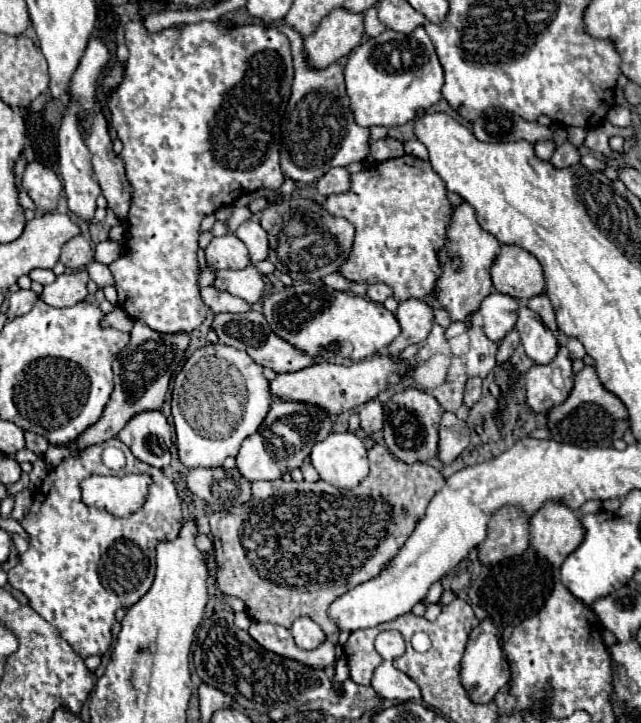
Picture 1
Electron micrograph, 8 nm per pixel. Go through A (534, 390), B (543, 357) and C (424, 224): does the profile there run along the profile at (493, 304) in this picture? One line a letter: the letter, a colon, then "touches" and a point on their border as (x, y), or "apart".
A: apart
B: touches (516, 315)
C: apart

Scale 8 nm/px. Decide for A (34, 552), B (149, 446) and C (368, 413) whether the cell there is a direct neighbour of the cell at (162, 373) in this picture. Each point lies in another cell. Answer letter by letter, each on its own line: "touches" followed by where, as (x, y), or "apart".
A: touches (99, 443)
B: touches (135, 415)
C: apart

